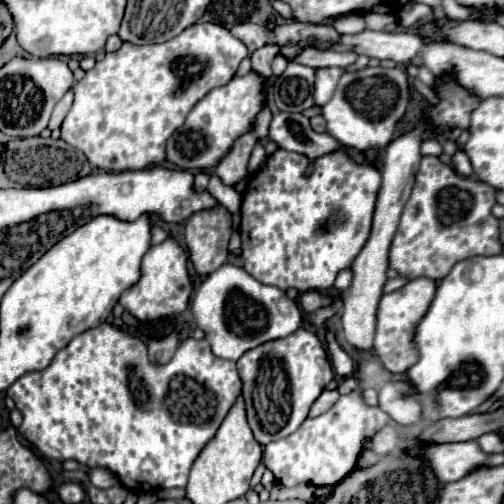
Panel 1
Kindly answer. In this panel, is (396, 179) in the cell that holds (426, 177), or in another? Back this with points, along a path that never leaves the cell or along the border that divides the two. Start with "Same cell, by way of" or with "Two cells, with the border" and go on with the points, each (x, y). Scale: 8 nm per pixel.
Two cells, with the border (389, 259), (390, 246), (399, 228), (403, 209), (411, 196), (423, 155)

